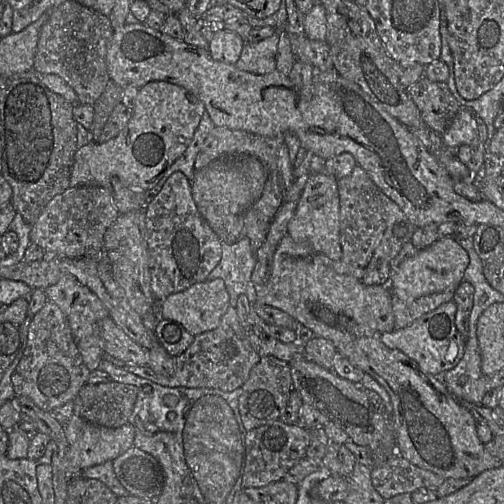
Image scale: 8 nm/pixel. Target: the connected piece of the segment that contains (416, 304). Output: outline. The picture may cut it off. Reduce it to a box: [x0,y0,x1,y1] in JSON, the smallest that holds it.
[391,291,454,329]

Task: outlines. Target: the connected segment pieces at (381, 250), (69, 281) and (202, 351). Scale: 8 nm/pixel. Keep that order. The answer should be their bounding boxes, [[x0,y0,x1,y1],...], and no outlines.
[[323,164,416,280],[45,275,109,372],[123,306,260,392]]

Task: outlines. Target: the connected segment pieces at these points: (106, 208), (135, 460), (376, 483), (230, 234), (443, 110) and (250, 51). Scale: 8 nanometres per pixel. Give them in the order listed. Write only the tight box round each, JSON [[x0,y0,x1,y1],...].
[[30,186,119,257],[112,447,164,501],[371,454,445,500],[191,155,267,243],[408,77,461,134],[235,31,280,75]]

